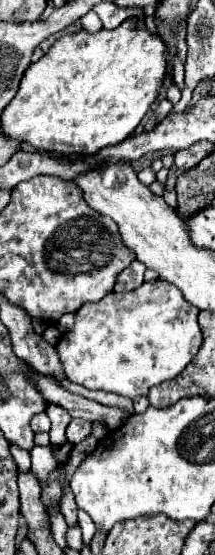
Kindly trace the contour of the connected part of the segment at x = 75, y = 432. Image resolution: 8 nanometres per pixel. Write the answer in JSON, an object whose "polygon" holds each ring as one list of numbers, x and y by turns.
{"polygon":[[72,420,72,422,68,424,66,436,68,436,68,442,70,442,70,444,78,444,78,442,82,442,90,432,92,432,92,422,88,422,88,420]]}

